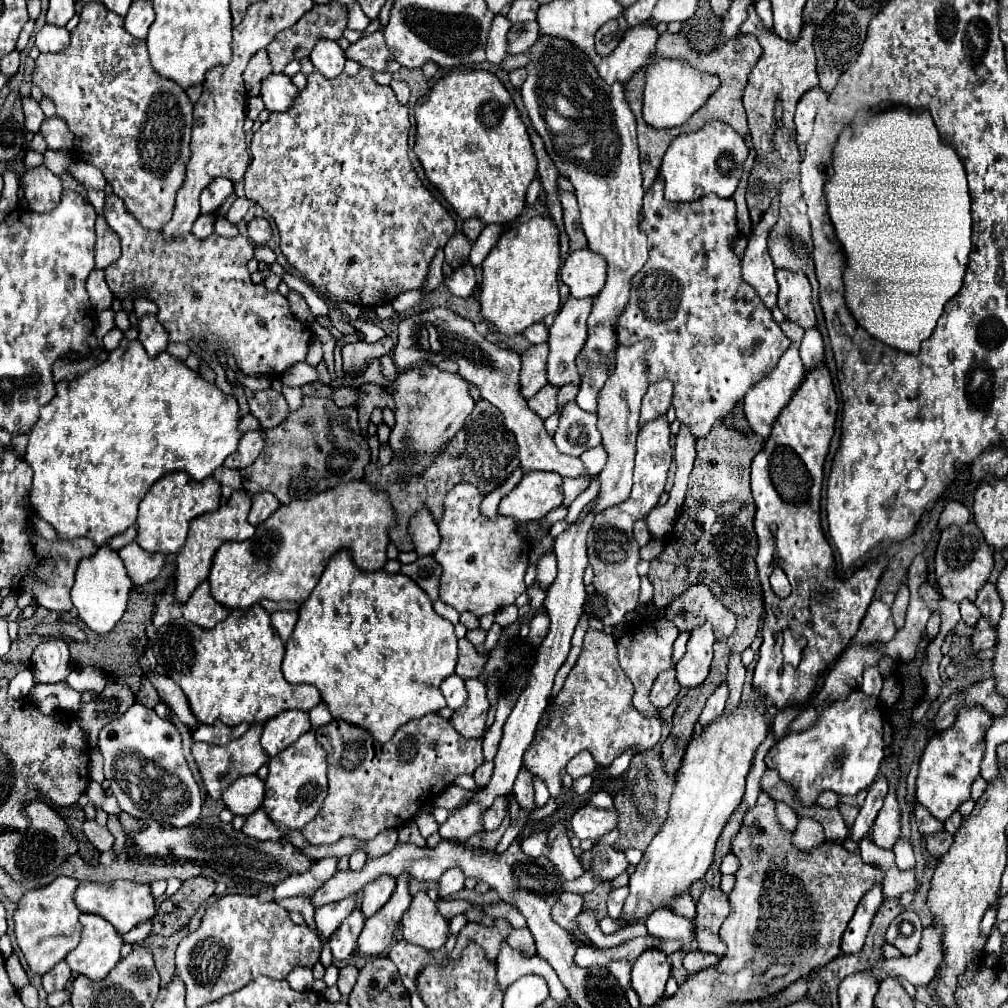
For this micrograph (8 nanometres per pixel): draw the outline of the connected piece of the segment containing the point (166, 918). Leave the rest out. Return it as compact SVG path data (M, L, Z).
M189 878L183 882L183 886L167 898L155 918L153 918L153 934L159 936L171 936L179 928L183 928L195 914L195 910L213 896L215 882L211 878Z

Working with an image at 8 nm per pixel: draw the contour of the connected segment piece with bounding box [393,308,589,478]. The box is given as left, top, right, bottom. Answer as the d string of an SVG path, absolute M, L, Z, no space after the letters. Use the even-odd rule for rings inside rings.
M431 308L421 314L409 314L399 322L399 342L393 350L395 364L403 370L415 366L415 362L431 362L439 364L443 358L459 364L459 374L465 376L481 390L481 398L497 406L505 416L505 426L515 434L519 444L519 460L525 472L529 470L551 470L561 476L577 478L589 476L583 462L579 458L565 456L557 450L553 438L547 434L543 420L529 410L527 400L521 396L519 386L519 368L521 356L513 350L505 350L489 342L475 330L475 324L467 318L461 318L445 308Z

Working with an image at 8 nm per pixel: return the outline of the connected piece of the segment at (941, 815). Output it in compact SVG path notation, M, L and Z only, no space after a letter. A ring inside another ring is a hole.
M963 708L957 716L957 722L943 732L937 732L923 750L919 762L919 776L917 776L917 802L925 806L933 818L945 822L961 802L969 800L971 784L979 776L979 764L983 758L983 736L989 728L991 714L983 708Z

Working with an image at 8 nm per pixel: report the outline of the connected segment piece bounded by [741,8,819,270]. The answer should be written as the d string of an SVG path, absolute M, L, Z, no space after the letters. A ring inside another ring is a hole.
M749 8L749 18L741 26L743 34L751 34L759 40L763 54L759 62L753 66L747 86L743 90L743 106L747 112L749 132L753 138L753 148L757 150L757 162L751 168L749 186L747 186L747 204L749 208L769 208L771 200L781 194L781 212L777 224L771 228L769 234L769 254L773 258L773 264L777 268L787 270L805 270L805 266L811 262L811 228L809 228L809 216L807 206L801 196L799 186L799 164L801 156L795 142L795 106L799 98L819 84L817 74L817 60L813 50L813 34L815 24L803 24L799 32L799 40L783 40L777 36L777 32L767 30L763 22L757 18L755 8ZM775 98L783 100L783 126L781 130L775 124Z

